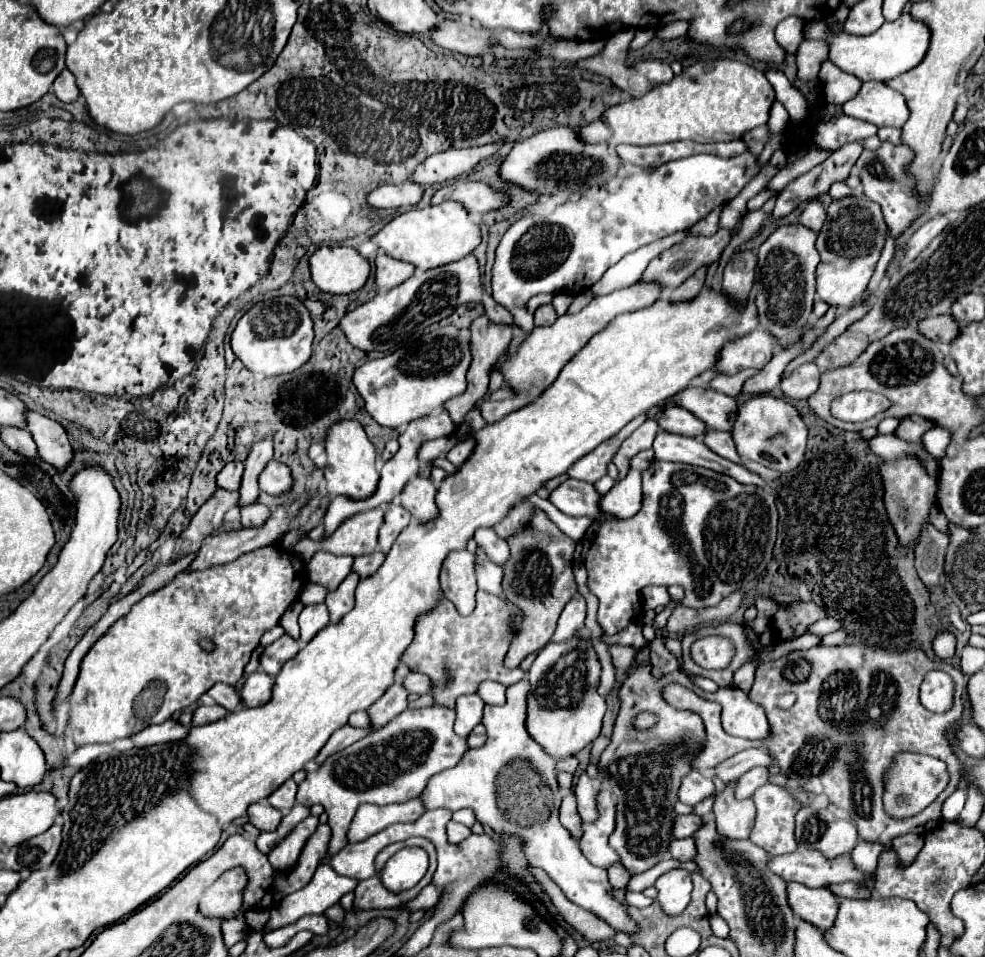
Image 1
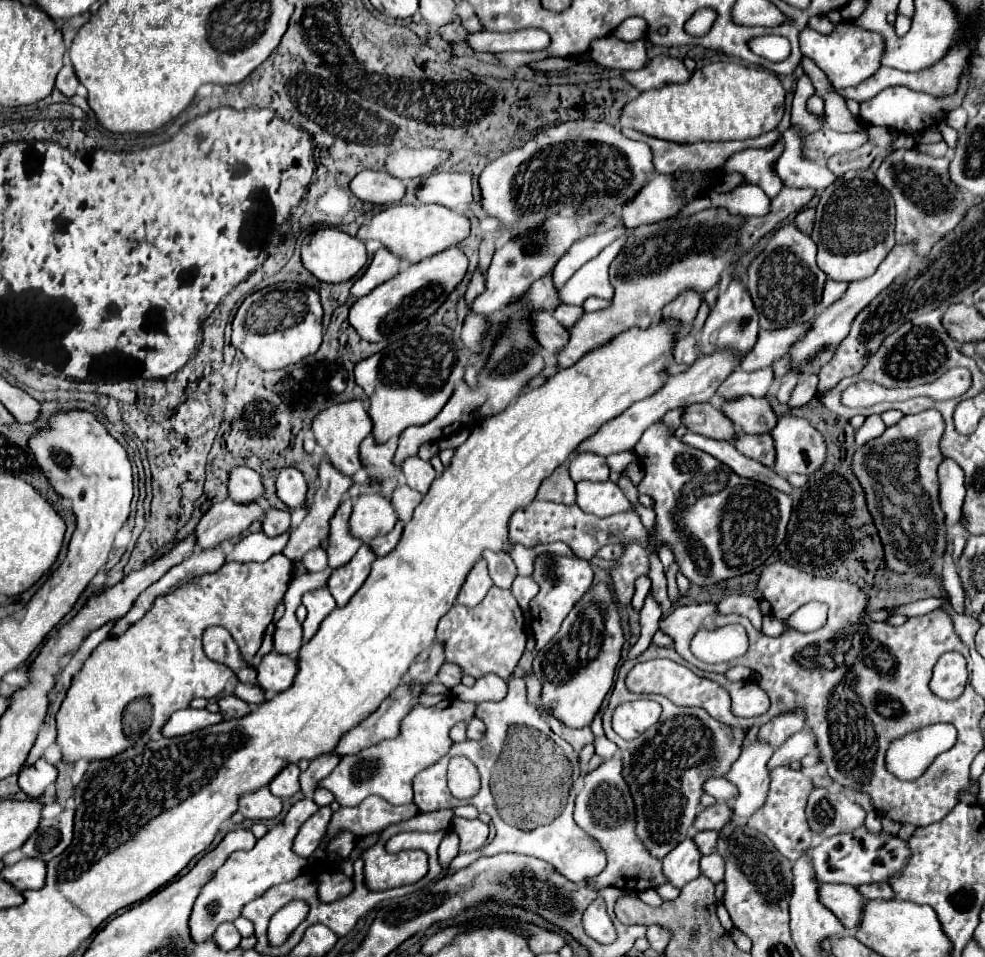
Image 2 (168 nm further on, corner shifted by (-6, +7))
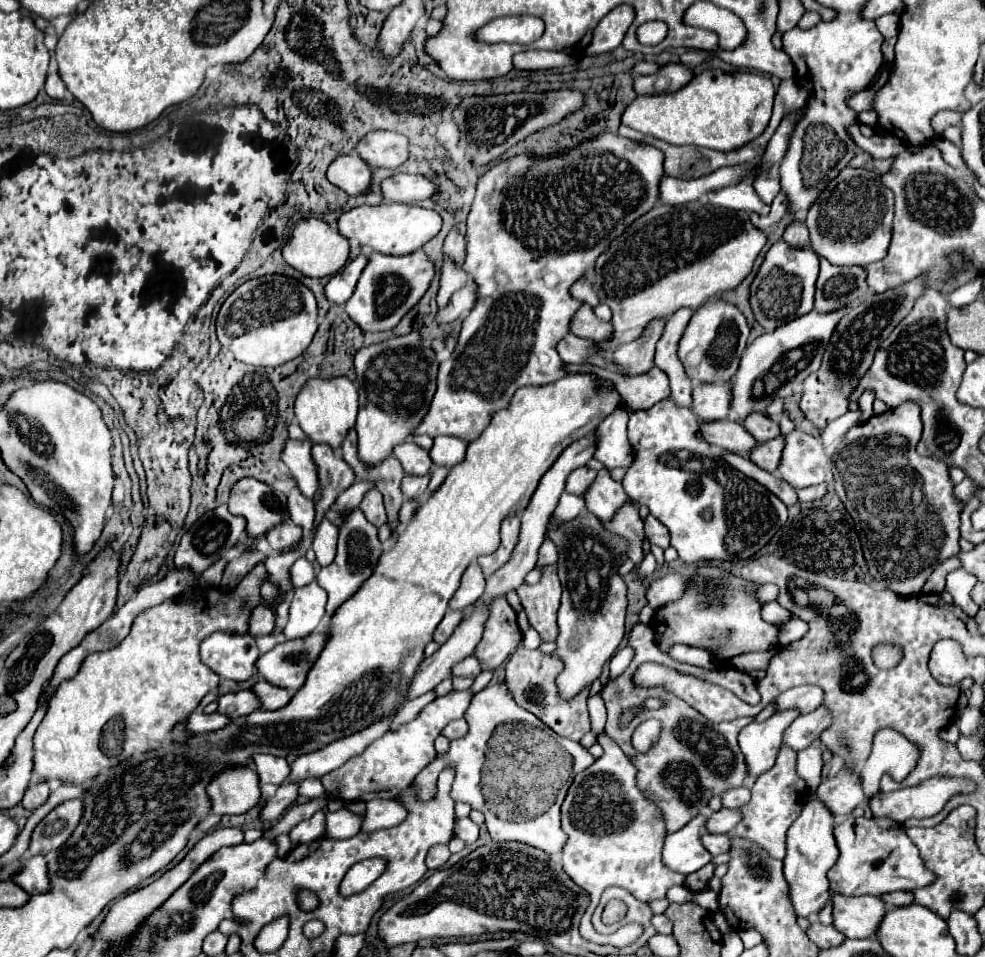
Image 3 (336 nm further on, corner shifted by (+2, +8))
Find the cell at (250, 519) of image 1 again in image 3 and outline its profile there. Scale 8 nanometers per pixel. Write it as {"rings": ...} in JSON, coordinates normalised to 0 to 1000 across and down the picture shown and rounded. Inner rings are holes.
{"rings":[[[287,548],[287,550],[279,550],[279,554],[273,554],[269,562],[279,577],[287,577],[287,575],[297,573],[306,564],[306,558],[308,558],[306,550]]]}

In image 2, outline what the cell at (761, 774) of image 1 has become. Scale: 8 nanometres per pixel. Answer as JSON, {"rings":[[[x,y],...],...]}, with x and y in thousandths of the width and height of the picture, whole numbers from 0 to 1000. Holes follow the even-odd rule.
{"rings":[[[817,760],[815,764],[803,768],[793,781],[787,783],[781,795],[781,804],[787,804],[791,799],[803,799],[805,795],[813,795],[825,783],[827,783],[827,768],[823,766],[823,762]]]}

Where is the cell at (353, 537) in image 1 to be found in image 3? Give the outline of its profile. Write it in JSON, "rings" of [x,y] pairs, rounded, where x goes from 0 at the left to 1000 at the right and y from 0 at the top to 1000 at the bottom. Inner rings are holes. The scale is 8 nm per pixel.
{"rings":[[[375,512],[371,518],[369,518],[369,525],[364,527],[364,533],[371,537],[371,541],[379,548],[379,550],[387,550],[393,539],[391,539],[391,531],[389,531],[389,518],[385,512]]]}

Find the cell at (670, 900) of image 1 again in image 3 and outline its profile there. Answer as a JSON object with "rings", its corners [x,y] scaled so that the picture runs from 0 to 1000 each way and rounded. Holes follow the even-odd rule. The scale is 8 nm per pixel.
{"rings":[[[706,853],[689,869],[683,869],[675,876],[673,903],[677,907],[697,915],[708,911],[722,899],[722,892],[712,882],[712,871],[716,869],[716,857],[718,853]]]}

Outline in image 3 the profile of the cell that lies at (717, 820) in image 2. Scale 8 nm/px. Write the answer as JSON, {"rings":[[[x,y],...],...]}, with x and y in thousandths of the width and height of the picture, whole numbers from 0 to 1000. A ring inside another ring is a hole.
{"rings":[[[732,844],[728,848],[724,848],[716,861],[718,869],[722,871],[738,871],[746,865],[746,861],[752,857],[752,848],[750,846],[742,846],[742,844]]]}

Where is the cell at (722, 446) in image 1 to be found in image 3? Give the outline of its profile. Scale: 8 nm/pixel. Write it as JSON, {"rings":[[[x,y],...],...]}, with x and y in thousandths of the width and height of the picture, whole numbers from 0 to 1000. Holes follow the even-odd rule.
{"rings":[[[785,458],[783,462],[769,464],[766,470],[762,470],[760,479],[766,483],[771,489],[779,493],[787,493],[793,481],[793,470],[795,470],[795,458]]]}

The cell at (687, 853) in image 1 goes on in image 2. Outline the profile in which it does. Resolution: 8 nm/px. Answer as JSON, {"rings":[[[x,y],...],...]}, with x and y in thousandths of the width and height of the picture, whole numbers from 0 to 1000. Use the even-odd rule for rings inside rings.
{"rings":[[[710,868],[710,870],[706,870],[704,877],[706,877],[710,889],[714,893],[720,893],[720,891],[728,889],[728,875],[730,875],[730,870],[726,870],[726,868]]]}

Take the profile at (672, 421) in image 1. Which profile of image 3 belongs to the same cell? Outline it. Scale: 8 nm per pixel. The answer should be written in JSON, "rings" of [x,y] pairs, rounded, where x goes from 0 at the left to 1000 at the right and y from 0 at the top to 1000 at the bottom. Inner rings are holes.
{"rings":[[[744,439],[710,441],[710,451],[716,462],[748,474],[758,474],[769,464],[766,458],[750,441]]]}

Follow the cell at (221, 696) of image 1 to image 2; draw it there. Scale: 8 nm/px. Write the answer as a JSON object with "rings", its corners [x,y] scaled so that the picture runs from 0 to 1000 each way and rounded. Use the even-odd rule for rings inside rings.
{"rings":[[[243,714],[239,718],[239,726],[245,728],[245,730],[249,730],[255,737],[263,737],[263,735],[267,735],[271,730],[269,722],[263,716],[259,716],[259,714],[253,714],[253,716],[251,714]]]}

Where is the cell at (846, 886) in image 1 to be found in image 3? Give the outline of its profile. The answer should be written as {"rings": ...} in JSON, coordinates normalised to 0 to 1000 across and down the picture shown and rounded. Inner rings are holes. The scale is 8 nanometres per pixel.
{"rings":[[[911,930],[911,932],[905,932],[905,934],[894,934],[894,940],[905,949],[905,947],[921,947],[927,943],[927,934],[925,932],[917,932],[917,930]]]}

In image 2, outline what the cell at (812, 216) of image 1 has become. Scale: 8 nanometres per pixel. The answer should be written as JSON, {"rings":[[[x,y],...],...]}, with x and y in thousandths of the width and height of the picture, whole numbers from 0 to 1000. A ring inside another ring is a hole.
{"rings":[[[815,218],[813,223],[809,223],[809,227],[807,227],[807,237],[811,239],[811,241],[815,241],[815,243],[823,243],[825,241],[825,233],[827,233],[827,218]]]}

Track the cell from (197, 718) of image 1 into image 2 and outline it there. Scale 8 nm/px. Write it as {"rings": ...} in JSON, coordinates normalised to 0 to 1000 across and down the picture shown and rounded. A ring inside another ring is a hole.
{"rings":[[[232,726],[232,728],[226,728],[224,732],[222,732],[222,739],[224,739],[224,747],[226,747],[226,751],[230,753],[230,751],[243,751],[243,749],[247,749],[247,747],[251,747],[251,745],[255,745],[255,737],[253,735],[249,735],[247,730],[243,730],[243,728],[239,728],[239,726]]]}

